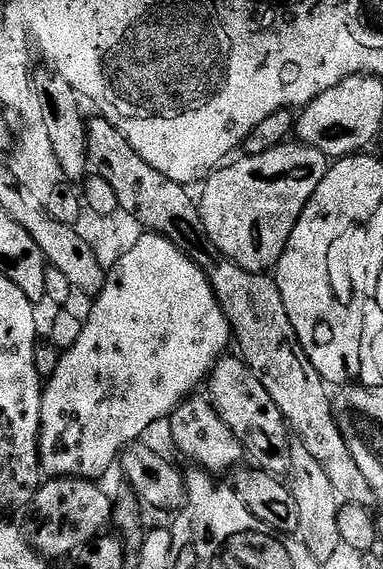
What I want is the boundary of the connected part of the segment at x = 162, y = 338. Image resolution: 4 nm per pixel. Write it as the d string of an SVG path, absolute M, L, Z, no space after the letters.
M155 232L143 234L140 240L125 254L121 255L119 261L109 268L107 281L103 288L94 297L95 305L91 313L82 321L83 329L80 337L73 346L64 351L59 357L57 368L51 376L46 377L43 384L43 397L41 398L41 418L39 419L39 466L48 477L76 476L86 480L98 481L120 459L120 453L128 445L142 441L146 432L154 426L158 420L166 421L171 411L176 408L182 400L188 399L196 391L199 383L210 377L211 369L214 368L216 360L228 351L233 337L231 327L213 294L211 284L205 278L205 274L193 261L187 257L173 242L169 242L164 236Z

